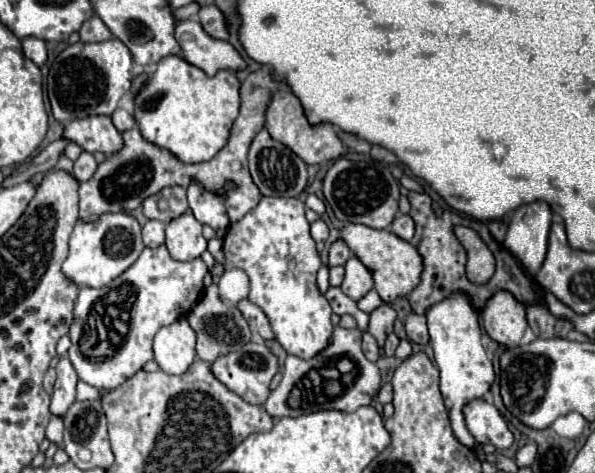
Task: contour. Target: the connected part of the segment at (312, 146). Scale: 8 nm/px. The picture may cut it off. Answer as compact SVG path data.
M284 86L278 88L278 92L272 96L272 102L266 110L266 130L274 140L286 144L306 164L324 164L330 160L338 160L344 154L344 144L340 142L336 128L332 124L310 126L298 98Z

